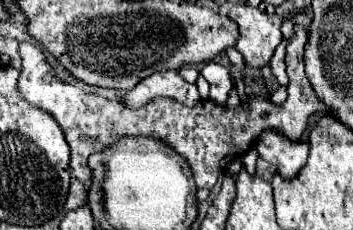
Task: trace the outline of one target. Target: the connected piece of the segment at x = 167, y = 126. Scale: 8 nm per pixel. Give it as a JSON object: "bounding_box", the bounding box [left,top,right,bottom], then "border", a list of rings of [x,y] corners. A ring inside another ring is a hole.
{"bounding_box":[19,24,327,188],"border":[[[295,24],[293,36],[287,44],[285,64],[287,64],[287,100],[277,106],[271,100],[263,96],[249,96],[247,100],[235,108],[229,110],[225,106],[219,106],[211,100],[201,100],[195,106],[183,106],[177,104],[171,98],[155,98],[149,104],[141,106],[139,110],[125,108],[119,100],[105,100],[101,96],[87,94],[79,90],[77,86],[67,86],[65,82],[57,80],[51,66],[45,62],[45,56],[41,50],[29,42],[19,44],[19,52],[23,58],[23,68],[19,76],[19,92],[21,96],[31,102],[33,106],[41,108],[43,112],[51,114],[55,122],[61,126],[65,140],[71,148],[71,172],[83,182],[89,184],[91,170],[87,166],[87,158],[93,152],[101,152],[103,148],[111,146],[119,138],[127,134],[143,134],[151,136],[155,140],[167,142],[171,148],[175,148],[189,164],[195,176],[197,188],[213,188],[219,174],[227,170],[227,166],[243,156],[251,144],[255,144],[263,130],[277,130],[289,140],[299,140],[303,130],[307,128],[307,120],[313,112],[327,112],[323,104],[319,104],[317,94],[311,88],[311,82],[305,76],[305,64],[303,64],[303,46],[307,42],[307,28],[301,24]]]}

